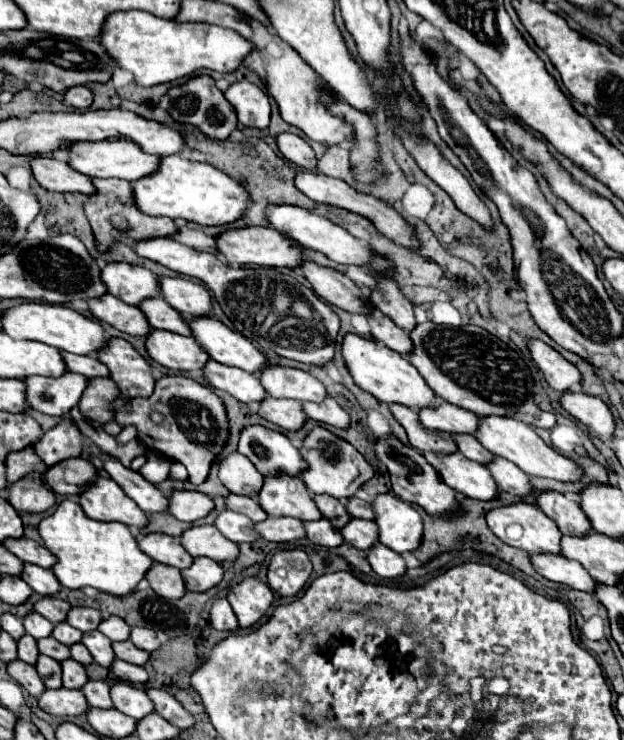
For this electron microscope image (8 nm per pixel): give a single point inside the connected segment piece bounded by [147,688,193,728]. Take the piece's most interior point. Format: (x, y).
(165, 704)

